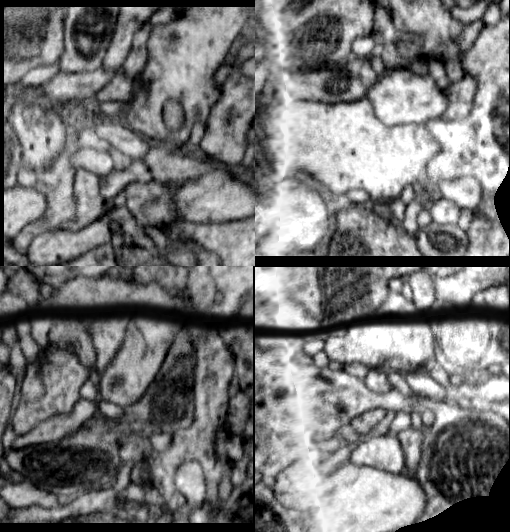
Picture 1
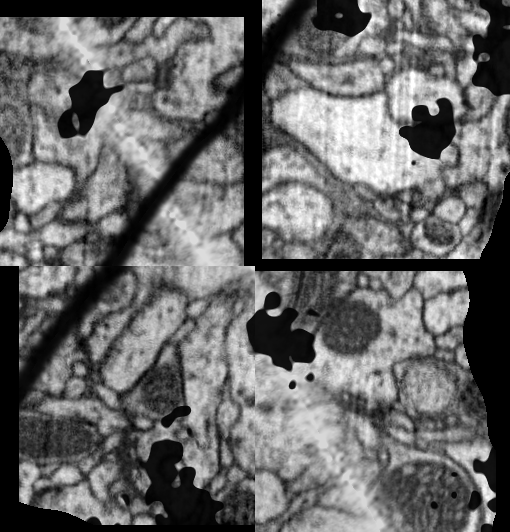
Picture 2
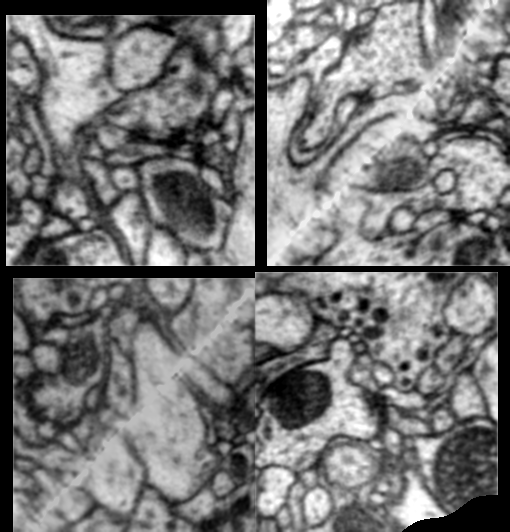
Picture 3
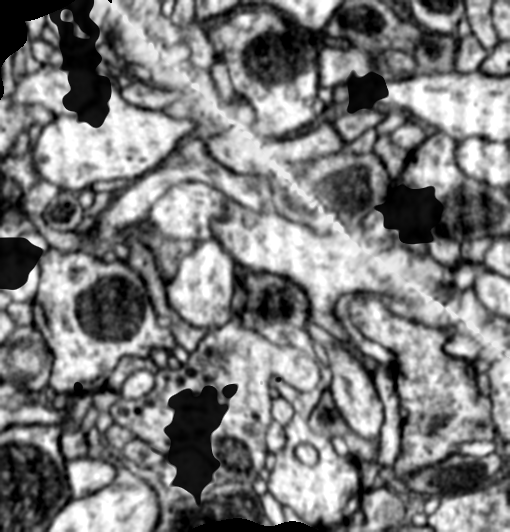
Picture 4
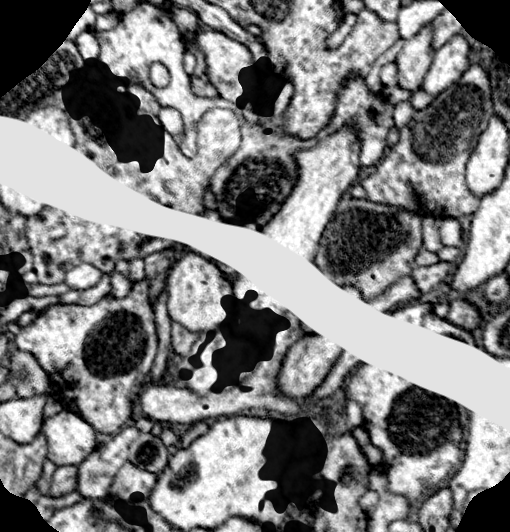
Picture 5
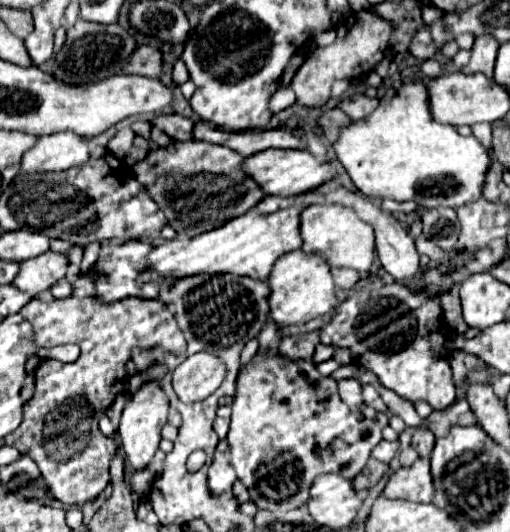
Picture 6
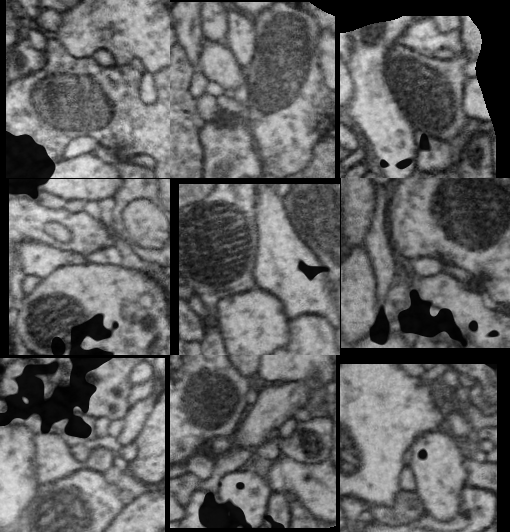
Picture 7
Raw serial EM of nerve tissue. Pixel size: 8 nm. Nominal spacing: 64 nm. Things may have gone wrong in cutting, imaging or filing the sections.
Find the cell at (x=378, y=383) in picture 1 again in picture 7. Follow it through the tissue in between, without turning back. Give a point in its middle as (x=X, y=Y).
(x=142, y=372)

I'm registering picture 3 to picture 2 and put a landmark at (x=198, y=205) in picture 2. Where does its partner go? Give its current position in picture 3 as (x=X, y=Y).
(x=205, y=251)

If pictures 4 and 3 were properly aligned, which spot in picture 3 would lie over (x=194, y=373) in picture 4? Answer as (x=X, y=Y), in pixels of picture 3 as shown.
(x=360, y=320)

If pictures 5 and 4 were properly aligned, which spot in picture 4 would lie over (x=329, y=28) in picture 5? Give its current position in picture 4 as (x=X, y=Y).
(x=450, y=365)

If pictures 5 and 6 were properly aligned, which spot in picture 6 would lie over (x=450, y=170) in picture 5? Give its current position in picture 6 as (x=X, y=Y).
(x=75, y=179)

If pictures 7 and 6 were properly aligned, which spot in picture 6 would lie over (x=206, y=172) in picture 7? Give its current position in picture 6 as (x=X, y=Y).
(x=155, y=296)

